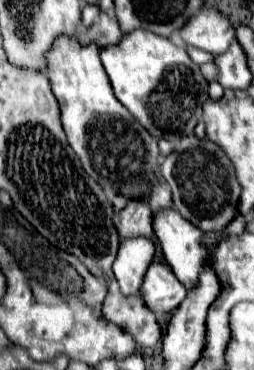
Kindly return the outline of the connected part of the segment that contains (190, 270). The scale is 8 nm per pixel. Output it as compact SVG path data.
M176 210L158 212L152 220L152 226L160 240L162 254L166 258L166 262L170 264L172 272L176 274L176 278L186 286L186 290L196 288L196 280L198 280L200 272L204 270L204 264L208 258L208 244L204 244L204 236L202 236L200 228L196 228L194 224L188 224L188 220L184 220L180 216L180 212L176 212Z

